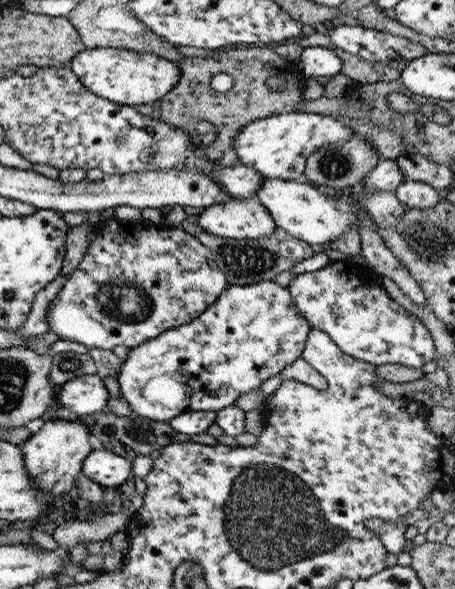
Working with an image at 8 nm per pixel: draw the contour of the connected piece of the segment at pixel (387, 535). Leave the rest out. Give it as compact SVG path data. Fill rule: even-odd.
M414 509L408 515L400 517L398 521L384 521L384 519L370 519L367 525L379 532L381 541L389 553L398 554L405 550L405 529L409 525L415 525L420 519L428 517L425 509Z

